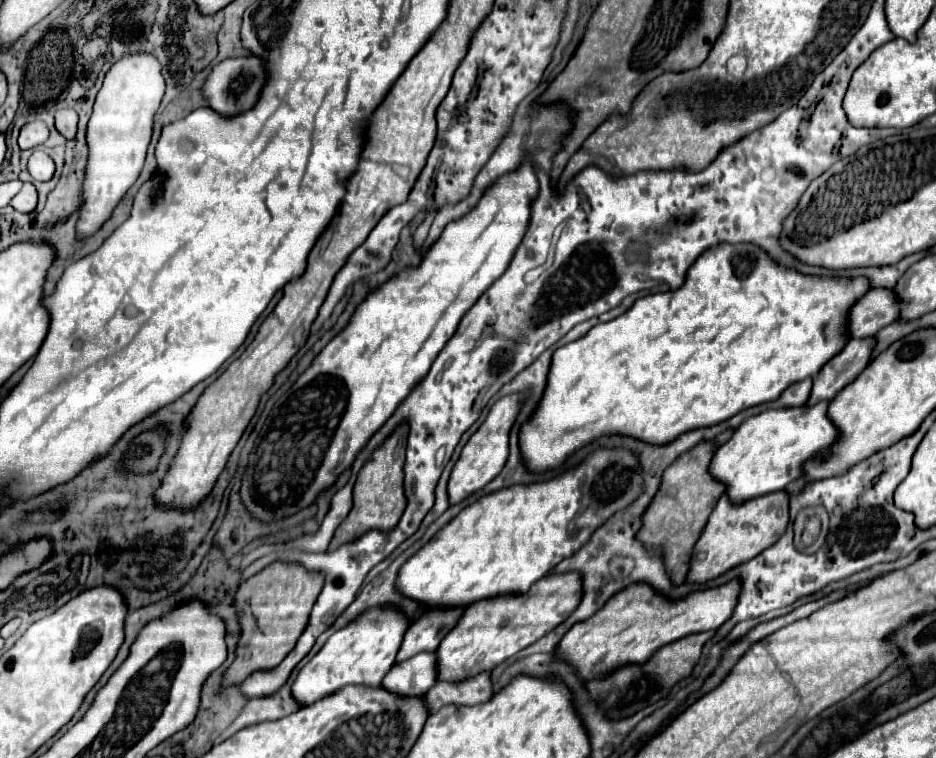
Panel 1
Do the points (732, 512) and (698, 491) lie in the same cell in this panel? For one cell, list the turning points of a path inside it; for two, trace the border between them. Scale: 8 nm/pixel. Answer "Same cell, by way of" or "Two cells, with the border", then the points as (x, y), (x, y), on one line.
Two cells, with the border (697, 550), (697, 544), (715, 505), (726, 494)

